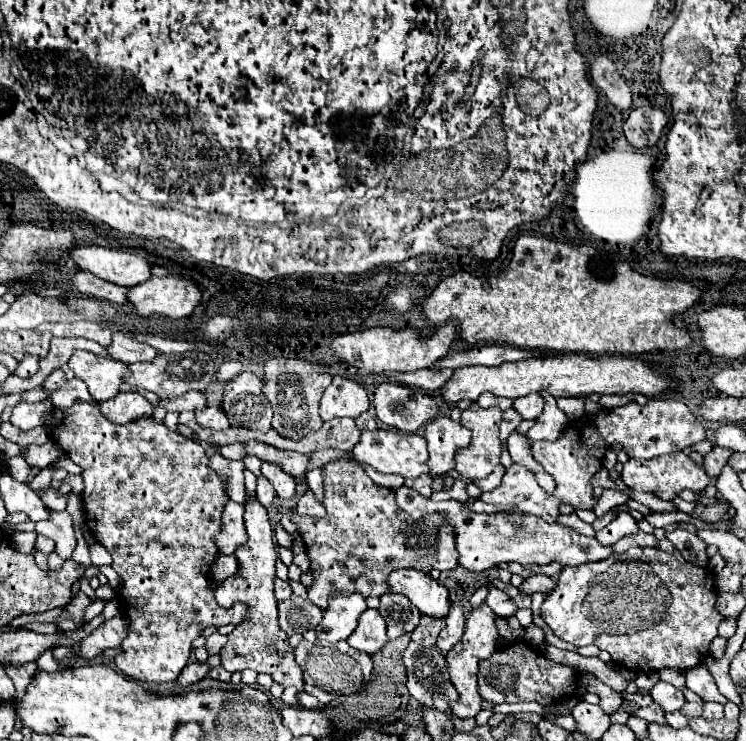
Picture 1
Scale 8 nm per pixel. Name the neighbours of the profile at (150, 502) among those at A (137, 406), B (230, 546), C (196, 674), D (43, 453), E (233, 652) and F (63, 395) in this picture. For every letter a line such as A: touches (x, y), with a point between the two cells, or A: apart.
A: touches (116, 422)
B: touches (219, 527)
C: touches (181, 670)
D: touches (58, 444)
E: touches (231, 607)
F: touches (72, 404)

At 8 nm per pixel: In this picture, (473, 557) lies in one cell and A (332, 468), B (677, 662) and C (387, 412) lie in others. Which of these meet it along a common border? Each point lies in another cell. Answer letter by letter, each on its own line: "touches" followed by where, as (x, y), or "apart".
A: touches (430, 514)
B: touches (588, 562)
C: apart

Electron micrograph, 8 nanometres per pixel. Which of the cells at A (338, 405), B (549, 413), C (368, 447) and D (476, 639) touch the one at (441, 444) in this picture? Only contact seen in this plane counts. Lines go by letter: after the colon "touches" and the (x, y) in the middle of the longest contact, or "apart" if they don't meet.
A: apart
B: apart
C: touches (428, 454)
D: apart

